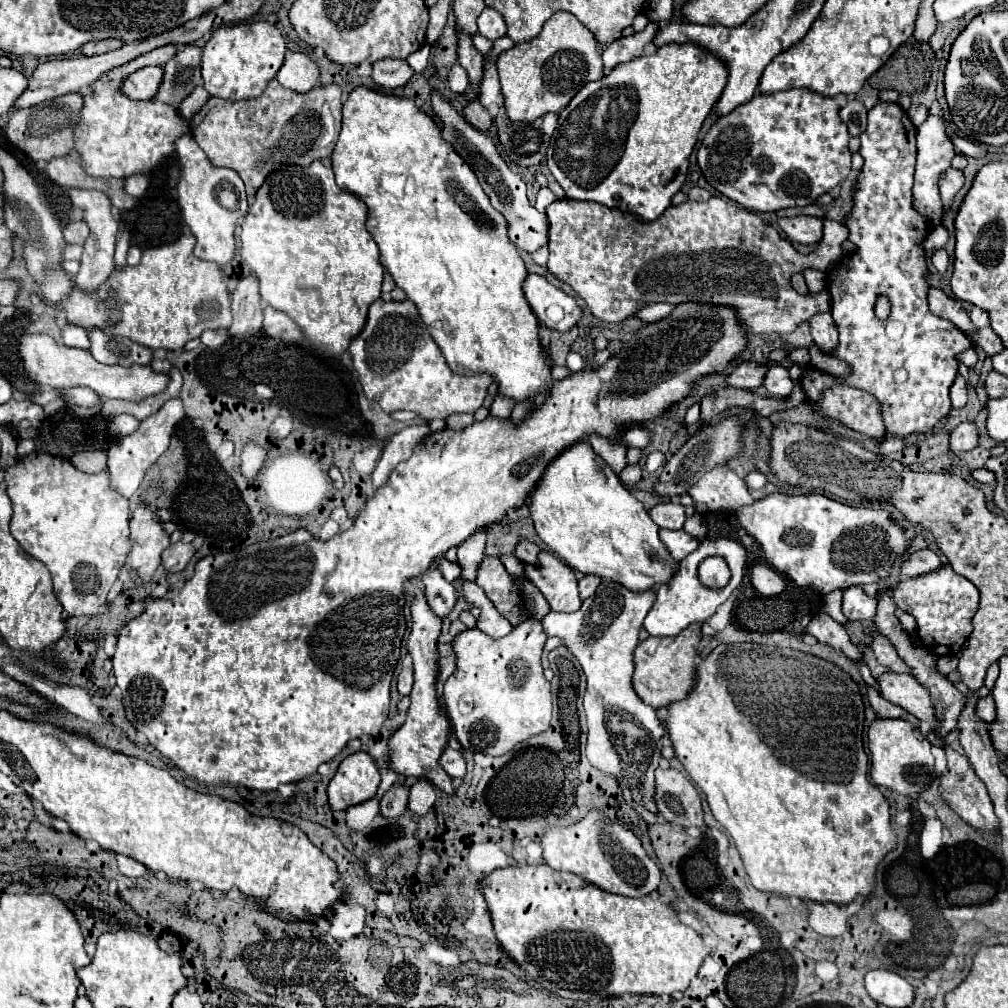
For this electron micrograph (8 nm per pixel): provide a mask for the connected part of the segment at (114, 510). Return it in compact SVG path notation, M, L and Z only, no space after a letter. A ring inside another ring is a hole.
M28 454L24 458L20 458L14 466L10 466L6 470L6 484L8 484L8 494L10 494L10 500L12 500L12 506L14 506L14 514L12 514L12 522L10 522L10 532L12 536L18 540L18 544L30 554L34 556L36 560L44 562L52 574L52 582L54 582L54 594L58 598L58 602L62 604L66 616L82 616L82 614L88 614L88 616L94 616L94 614L100 614L102 608L106 606L106 596L108 596L108 590L110 586L116 582L114 578L118 578L118 574L114 574L114 570L120 570L128 552L130 552L130 504L128 500L112 486L110 482L110 472L108 468L98 472L98 474L86 474L86 472L80 472L78 468L74 468L66 458L60 458L60 456L50 456L50 454Z

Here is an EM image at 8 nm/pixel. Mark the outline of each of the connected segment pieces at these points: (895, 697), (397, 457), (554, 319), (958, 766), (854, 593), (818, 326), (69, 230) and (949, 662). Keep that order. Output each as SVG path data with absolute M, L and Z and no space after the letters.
M884 672L876 678L880 694L892 702L904 708L906 712L914 714L920 720L926 720L930 726L934 726L934 710L930 696L926 688L922 688L910 674L896 674L896 672Z
M418 424L418 426L408 426L396 434L392 434L388 440L384 440L382 446L382 454L380 460L372 472L372 484L374 488L380 488L382 484L386 484L390 472L404 462L406 458L412 456L414 448L418 444L422 444L422 440L430 434L430 428L426 424Z
M528 274L524 294L536 318L546 328L568 332L582 318L582 308L576 304L576 300L538 274Z
M944 744L942 750L946 752L946 760L948 766L946 770L940 774L940 794L946 800L946 804L960 816L964 818L970 826L988 832L994 838L994 830L998 830L998 818L994 816L994 808L992 808L992 800L986 792L986 786L982 784L982 780L976 776L976 772L970 768L970 762L966 760L964 754L956 752L952 746Z
M850 586L844 592L842 614L848 620L870 620L876 612L876 600L870 598L860 586Z
M816 312L810 318L810 334L824 354L828 354L838 344L838 330L830 312Z
M72 222L64 228L64 240L68 244L84 244L84 240L88 238L88 226L86 222Z
M945 655L938 658L936 668L939 672L947 676L950 672L955 670L957 666L958 658L955 655L953 655L953 658L949 655Z

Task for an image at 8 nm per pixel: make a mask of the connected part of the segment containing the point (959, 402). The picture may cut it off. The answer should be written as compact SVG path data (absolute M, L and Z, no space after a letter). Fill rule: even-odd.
M958 376L958 380L954 380L954 386L950 388L950 400L952 400L952 408L966 406L966 380L962 376Z

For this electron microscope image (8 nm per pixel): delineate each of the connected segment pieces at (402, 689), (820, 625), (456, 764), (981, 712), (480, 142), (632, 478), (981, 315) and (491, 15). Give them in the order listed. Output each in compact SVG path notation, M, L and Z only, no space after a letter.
M402 668L398 674L398 692L406 696L412 690L412 668Z
M818 614L818 616L808 624L806 632L808 632L810 636L814 636L820 644L844 652L850 660L862 660L862 654L860 654L858 648L850 642L844 626L838 624L838 622L834 622L828 614Z
M446 748L442 752L442 756L440 756L438 762L440 762L440 766L444 768L444 772L448 776L452 776L452 778L464 778L464 774L466 774L466 762L464 762L464 758L462 758L460 752L456 752L452 748Z
M991 694L978 700L976 714L986 723L991 723L995 720L996 706Z
M432 90L432 108L434 108L434 114L442 120L444 140L448 140L456 148L456 152L472 166L472 170L476 172L492 206L498 212L502 212L504 218L508 220L508 226L510 226L508 234L510 234L512 242L526 252L534 252L540 246L544 246L548 242L548 218L546 218L546 214L542 214L530 206L528 196L526 196L526 184L522 182L522 178L518 174L514 174L506 166L506 162L498 154L498 148L494 146L492 138L486 132L482 134L472 124L468 124L438 90Z
M632 464L632 466L626 466L618 476L620 476L620 480L626 482L626 484L636 484L636 482L642 480L642 470L640 470L638 464Z
M972 308L972 310L970 310L970 318L972 318L972 322L974 322L978 328L988 328L988 326L990 326L988 312L982 310L982 308Z
M484 8L482 14L478 16L478 34L482 34L488 40L498 40L502 36L506 36L506 24L504 18L490 8Z

